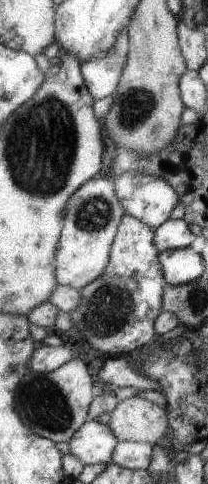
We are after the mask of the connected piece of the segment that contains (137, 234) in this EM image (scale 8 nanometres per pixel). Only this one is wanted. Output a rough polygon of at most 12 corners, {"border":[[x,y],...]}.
{"border":[[123,214],[72,326],[104,356],[155,337],[165,281],[150,225]]}

